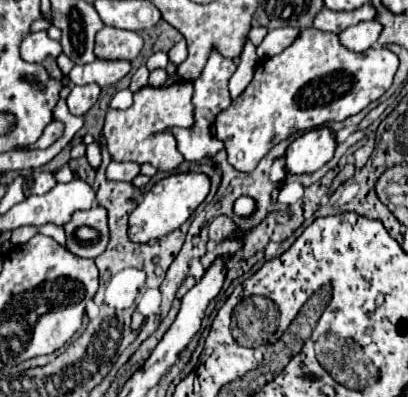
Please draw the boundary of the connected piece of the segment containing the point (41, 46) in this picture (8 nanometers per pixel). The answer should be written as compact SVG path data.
M46 31L30 33L20 45L20 55L28 63L42 63L48 55L50 57L58 57L60 53L62 53L60 43L50 39Z

